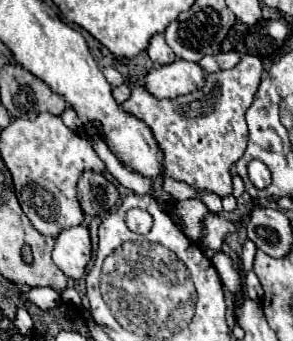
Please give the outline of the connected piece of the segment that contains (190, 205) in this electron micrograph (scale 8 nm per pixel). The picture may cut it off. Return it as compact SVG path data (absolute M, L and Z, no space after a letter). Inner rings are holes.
M187 199L187 201L179 201L177 213L183 215L183 223L185 223L183 233L185 233L191 241L197 241L199 235L201 235L203 219L205 219L205 215L209 213L209 209L207 209L201 201L197 201L197 199Z

